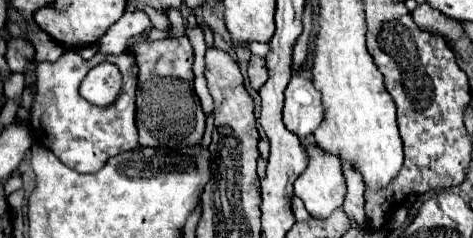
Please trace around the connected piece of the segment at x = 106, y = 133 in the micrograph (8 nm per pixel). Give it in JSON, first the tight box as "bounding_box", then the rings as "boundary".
{"bounding_box":[29,52,139,172],"boundary":[[[65,52],[57,62],[41,62],[37,66],[39,92],[35,92],[35,102],[29,120],[35,140],[45,148],[49,148],[63,164],[67,164],[77,172],[97,172],[111,156],[117,156],[127,150],[135,150],[139,146],[137,128],[135,128],[137,80],[123,80],[119,98],[107,108],[93,106],[83,96],[79,96],[81,80],[93,66],[97,66],[97,62],[113,62],[125,78],[137,76],[135,58],[129,52],[117,56],[97,54],[89,62],[81,60],[79,54],[75,52]]]}

